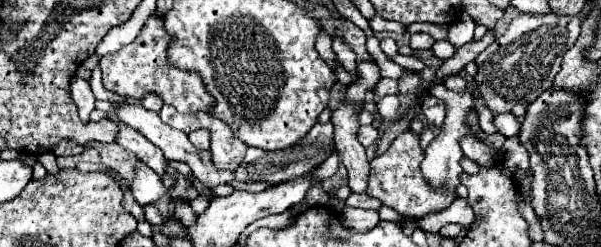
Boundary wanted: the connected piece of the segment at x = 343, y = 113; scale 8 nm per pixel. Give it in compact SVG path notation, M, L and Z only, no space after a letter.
M342 97L340 105L332 111L332 119L330 119L332 125L334 125L334 145L336 145L336 149L342 157L342 163L348 169L348 187L354 193L364 193L366 191L366 181L368 181L368 175L370 175L370 163L368 163L368 157L366 157L366 151L356 139L356 131L360 127L358 115L360 115L362 109L364 109L364 103L362 103L362 107L356 107L348 97Z

